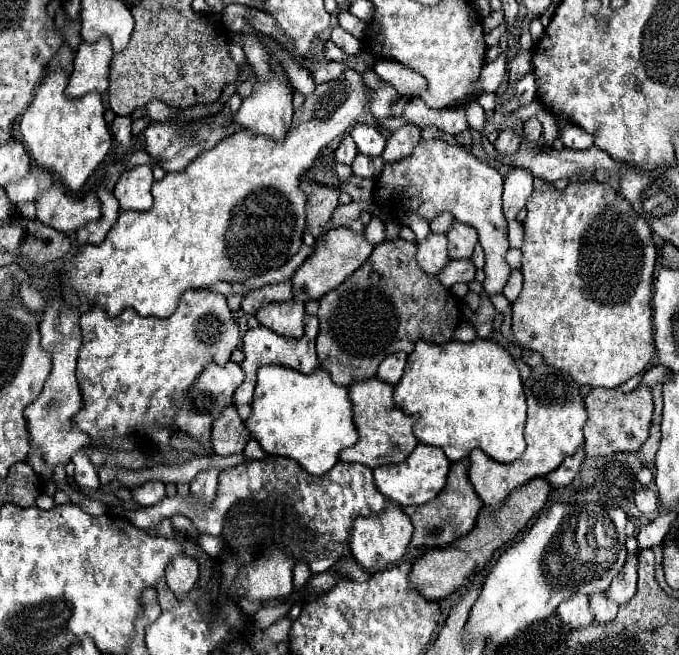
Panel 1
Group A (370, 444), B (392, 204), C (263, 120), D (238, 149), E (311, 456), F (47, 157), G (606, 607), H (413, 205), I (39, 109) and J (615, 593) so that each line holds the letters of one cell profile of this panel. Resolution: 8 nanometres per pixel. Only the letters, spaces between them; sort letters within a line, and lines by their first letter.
A
B H
C
D
E
F I
G
J

